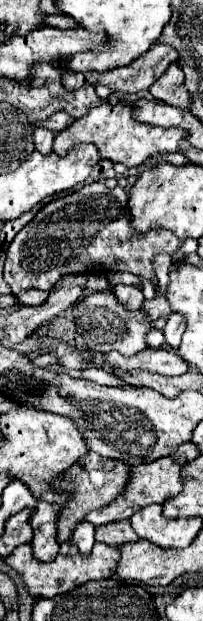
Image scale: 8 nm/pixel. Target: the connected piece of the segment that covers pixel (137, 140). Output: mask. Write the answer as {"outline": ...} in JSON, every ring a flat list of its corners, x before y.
{"outline":[[100,103,96,107,90,107,90,111,84,117,72,121,68,129,56,133,52,149,60,157,64,157,78,143,94,143,102,159,108,159,112,163,122,163,126,167,138,167,140,163,146,163,148,159,152,161,162,153,178,151,180,139,184,139,182,129,164,129,164,127,144,125,140,121,132,121,132,109,128,109,128,105]]}

